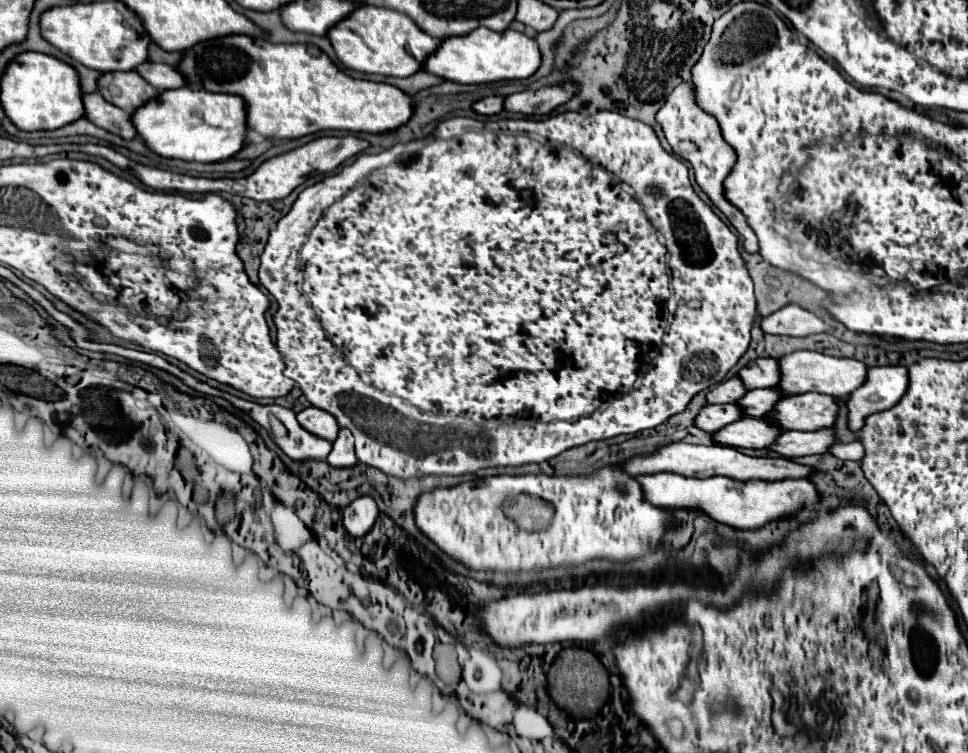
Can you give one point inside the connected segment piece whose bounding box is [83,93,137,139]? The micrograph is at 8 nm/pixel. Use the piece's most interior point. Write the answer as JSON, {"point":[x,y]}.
{"point":[97,110]}

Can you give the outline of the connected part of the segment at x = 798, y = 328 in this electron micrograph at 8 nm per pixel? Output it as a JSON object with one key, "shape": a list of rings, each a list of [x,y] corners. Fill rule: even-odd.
{"shape":[[[787,303],[773,315],[765,317],[761,321],[761,329],[771,335],[807,337],[807,335],[815,335],[815,333],[825,333],[831,327],[823,319],[817,319],[815,313],[803,309],[801,305]]]}

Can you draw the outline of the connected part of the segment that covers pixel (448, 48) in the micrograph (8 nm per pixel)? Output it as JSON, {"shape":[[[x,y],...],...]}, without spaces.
{"shape":[[[477,27],[467,35],[445,37],[441,47],[437,47],[437,51],[425,59],[423,71],[453,83],[493,83],[501,79],[525,79],[537,71],[539,63],[537,43],[525,33],[513,29],[497,33],[487,27]]]}

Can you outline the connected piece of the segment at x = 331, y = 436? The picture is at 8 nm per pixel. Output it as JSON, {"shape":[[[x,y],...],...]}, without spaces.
{"shape":[[[311,405],[303,411],[299,411],[297,421],[301,423],[301,427],[305,427],[309,433],[313,433],[317,437],[323,437],[323,439],[329,439],[329,441],[337,439],[339,425],[337,425],[335,417],[329,415],[327,411],[321,411],[319,407]]]}

